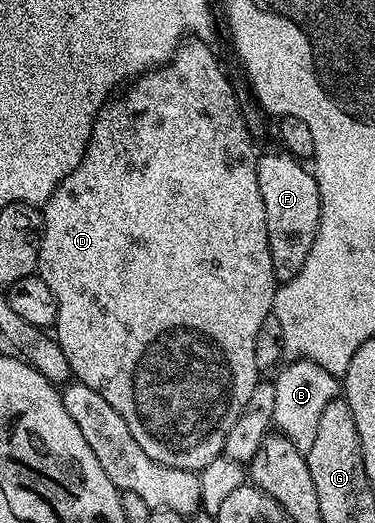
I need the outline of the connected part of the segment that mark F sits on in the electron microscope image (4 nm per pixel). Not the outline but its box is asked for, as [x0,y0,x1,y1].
[256,150,322,282]

